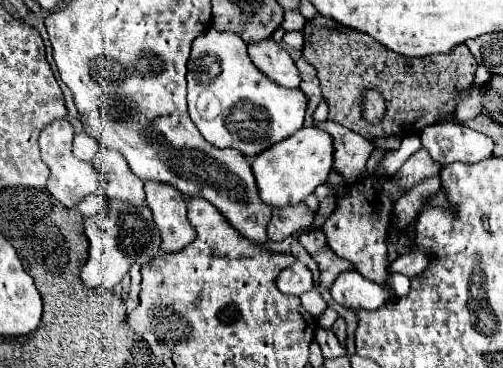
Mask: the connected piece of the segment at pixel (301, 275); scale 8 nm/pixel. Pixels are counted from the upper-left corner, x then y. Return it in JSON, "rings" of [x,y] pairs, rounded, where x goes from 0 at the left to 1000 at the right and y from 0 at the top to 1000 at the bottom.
{"rings":[[[588,707],[581,728],[561,734],[561,750],[553,750],[549,772],[553,772],[557,793],[581,799],[581,804],[596,804],[596,799],[604,799],[604,793],[624,783],[620,739],[596,707]]]}

